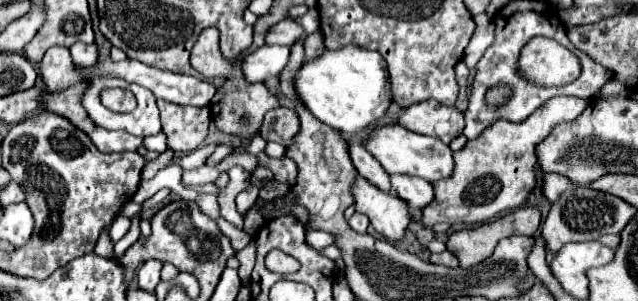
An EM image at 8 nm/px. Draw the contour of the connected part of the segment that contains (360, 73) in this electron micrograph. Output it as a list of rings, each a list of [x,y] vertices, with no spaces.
[[[349,44],[339,50],[325,50],[321,56],[307,60],[293,78],[301,104],[323,124],[341,132],[361,132],[375,124],[391,104],[387,86],[385,60],[367,48]]]

